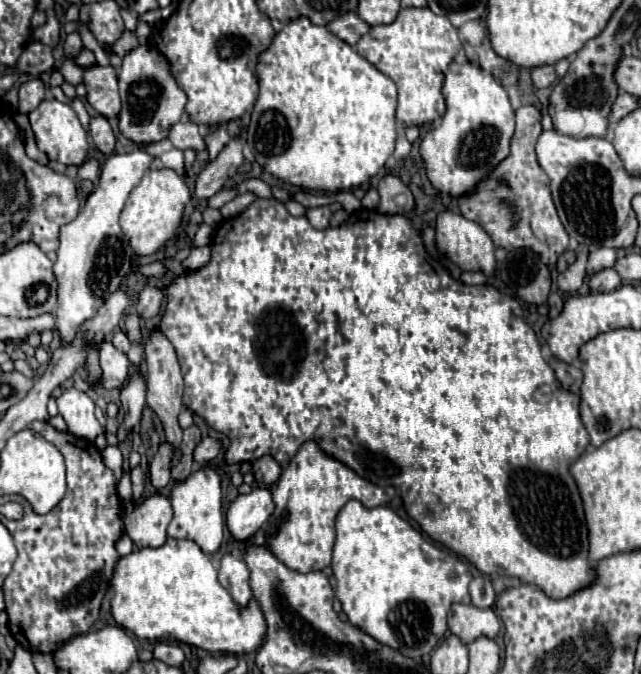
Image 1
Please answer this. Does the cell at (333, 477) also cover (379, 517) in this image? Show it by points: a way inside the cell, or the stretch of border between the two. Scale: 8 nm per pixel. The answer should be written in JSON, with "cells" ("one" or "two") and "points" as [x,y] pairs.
{"cells":"two","points":[[330,567],[332,563],[332,550],[336,539],[336,518],[339,511],[352,500],[359,501],[367,509],[389,505]]}

